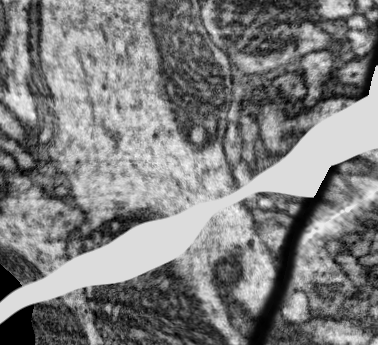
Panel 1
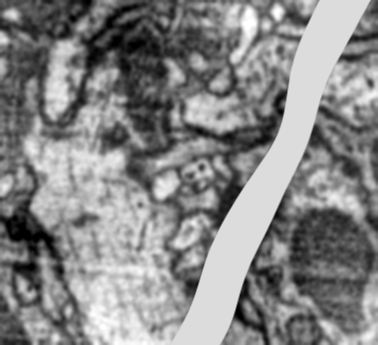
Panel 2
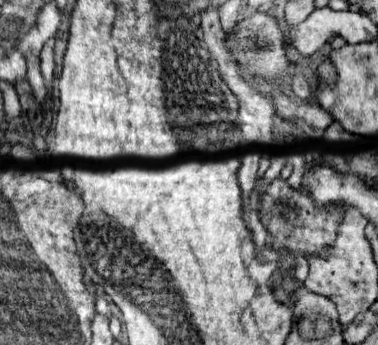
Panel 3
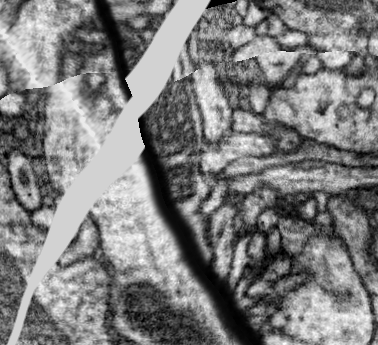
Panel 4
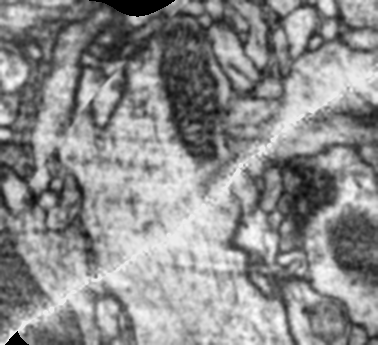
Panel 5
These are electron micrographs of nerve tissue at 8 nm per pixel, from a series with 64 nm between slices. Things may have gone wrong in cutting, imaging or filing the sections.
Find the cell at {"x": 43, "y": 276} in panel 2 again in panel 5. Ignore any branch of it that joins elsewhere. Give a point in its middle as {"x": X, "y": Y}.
{"x": 107, "y": 310}

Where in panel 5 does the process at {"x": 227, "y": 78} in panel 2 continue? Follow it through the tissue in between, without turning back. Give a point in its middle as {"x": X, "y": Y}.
{"x": 269, "y": 88}

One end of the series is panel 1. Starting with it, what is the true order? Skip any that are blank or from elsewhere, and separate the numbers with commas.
1, 3, 4, 5, 2

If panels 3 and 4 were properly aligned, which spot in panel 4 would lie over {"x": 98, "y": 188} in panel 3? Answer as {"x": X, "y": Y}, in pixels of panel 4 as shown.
{"x": 133, "y": 244}

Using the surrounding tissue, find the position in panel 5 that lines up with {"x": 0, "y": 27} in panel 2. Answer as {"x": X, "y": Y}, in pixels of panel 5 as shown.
{"x": 26, "y": 54}

